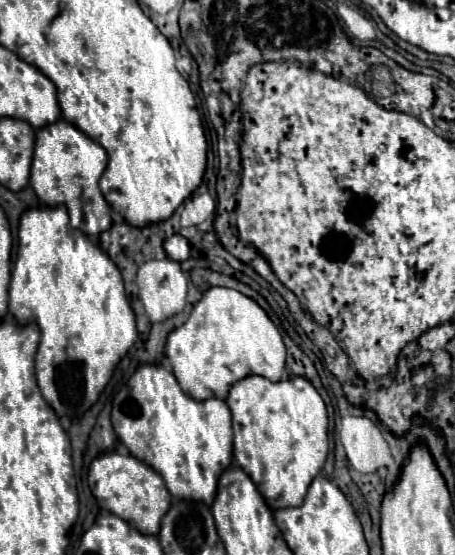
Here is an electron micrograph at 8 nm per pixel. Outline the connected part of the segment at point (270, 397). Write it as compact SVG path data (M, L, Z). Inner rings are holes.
M249 375L229 389L227 405L235 419L235 463L251 477L271 511L299 507L329 451L327 409L317 389L301 377L271 383Z

